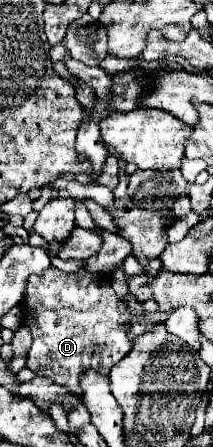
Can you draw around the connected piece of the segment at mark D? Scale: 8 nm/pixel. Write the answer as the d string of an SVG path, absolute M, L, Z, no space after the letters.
M50 266L40 276L28 278L22 312L24 324L30 326L34 338L26 366L38 376L52 378L74 396L82 396L80 376L84 372L94 370L108 376L112 366L132 350L132 340L128 338L132 314L102 274L92 274L84 268L66 274Z

